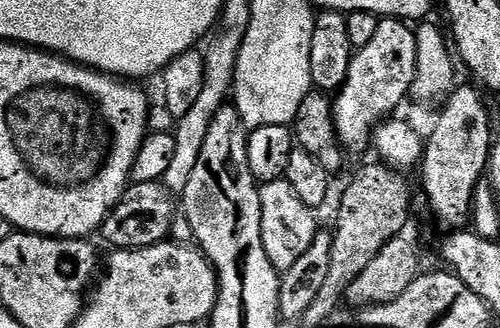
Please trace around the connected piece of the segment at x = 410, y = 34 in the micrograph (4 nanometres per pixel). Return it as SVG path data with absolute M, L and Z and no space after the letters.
M382 18L373 40L351 58L349 75L334 98L335 130L348 150L363 149L372 144L375 130L392 116L403 100L407 101L417 71L416 30L406 20Z

